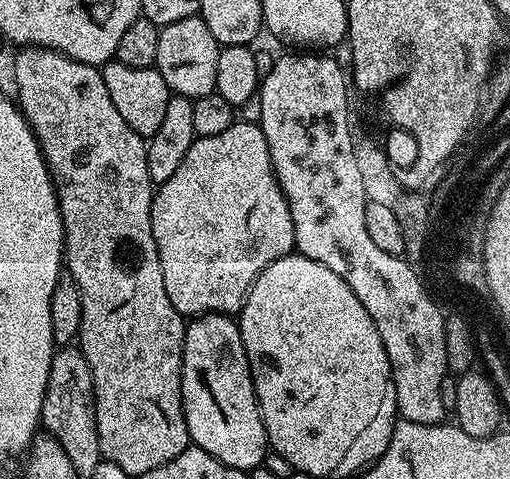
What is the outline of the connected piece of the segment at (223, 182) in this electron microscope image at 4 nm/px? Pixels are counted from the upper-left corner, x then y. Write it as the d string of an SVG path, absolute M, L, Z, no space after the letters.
M237 119L219 135L197 137L192 142L190 151L186 151L186 159L182 159L178 171L174 171L174 175L170 175L170 179L166 179L166 183L162 183L152 194L152 234L154 243L158 247L158 259L162 263L162 283L166 287L166 296L170 299L174 311L178 311L185 319L201 317L204 313L239 314L241 307L244 306L244 300L248 297L250 287L256 282L257 275L270 263L274 263L274 259L282 259L287 253L296 249L294 219L290 215L288 200L284 198L276 173L272 170L270 147L266 143L266 135L257 122Z

